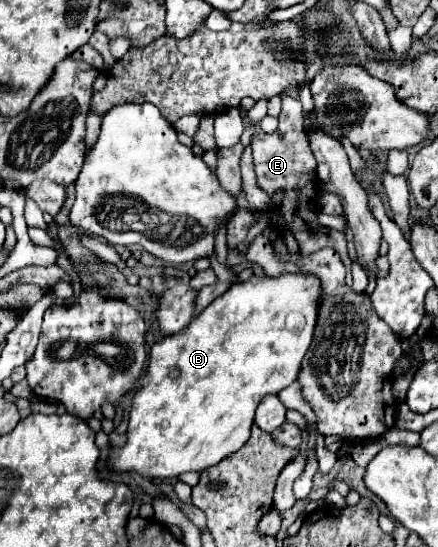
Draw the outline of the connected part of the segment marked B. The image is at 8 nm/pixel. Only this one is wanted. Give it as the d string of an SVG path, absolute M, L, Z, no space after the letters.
M282 273L280 277L258 277L252 275L246 283L234 283L222 297L218 297L214 303L210 303L202 313L198 313L190 325L176 333L176 335L166 335L164 339L156 341L150 349L150 365L146 371L146 377L142 381L142 387L136 391L134 399L132 399L132 409L130 409L130 421L128 421L128 443L124 447L112 447L110 449L110 465L118 471L138 471L144 477L154 477L164 481L166 477L174 477L174 475L182 475L186 471L202 471L210 465L216 465L218 461L222 461L226 455L238 451L244 443L246 437L250 437L250 427L254 423L254 413L258 403L266 397L266 395L278 395L284 387L292 385L302 369L302 359L312 343L314 337L314 329L316 329L316 321L318 321L318 305L322 301L322 285L320 279L312 273Z

